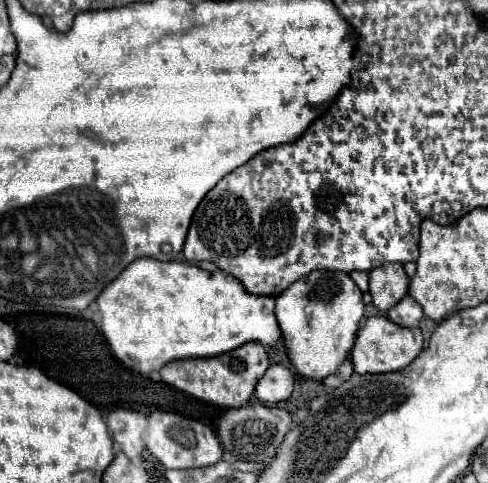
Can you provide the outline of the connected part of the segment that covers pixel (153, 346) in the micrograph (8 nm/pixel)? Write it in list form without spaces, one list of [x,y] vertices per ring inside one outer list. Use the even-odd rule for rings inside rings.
[[[155,258],[133,260],[111,284],[97,296],[95,306],[101,314],[101,332],[113,354],[133,372],[159,372],[165,364],[185,358],[209,358],[235,350],[237,346],[257,340],[273,346],[281,340],[281,330],[275,320],[275,298],[251,294],[235,276],[215,270],[207,272],[187,262],[161,262]]]

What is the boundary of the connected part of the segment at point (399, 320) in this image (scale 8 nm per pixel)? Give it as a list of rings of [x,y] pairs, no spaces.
[[[405,296],[399,304],[395,304],[395,308],[391,308],[391,312],[387,312],[387,314],[395,324],[405,326],[405,328],[417,328],[421,318],[425,316],[423,308],[409,296]]]

